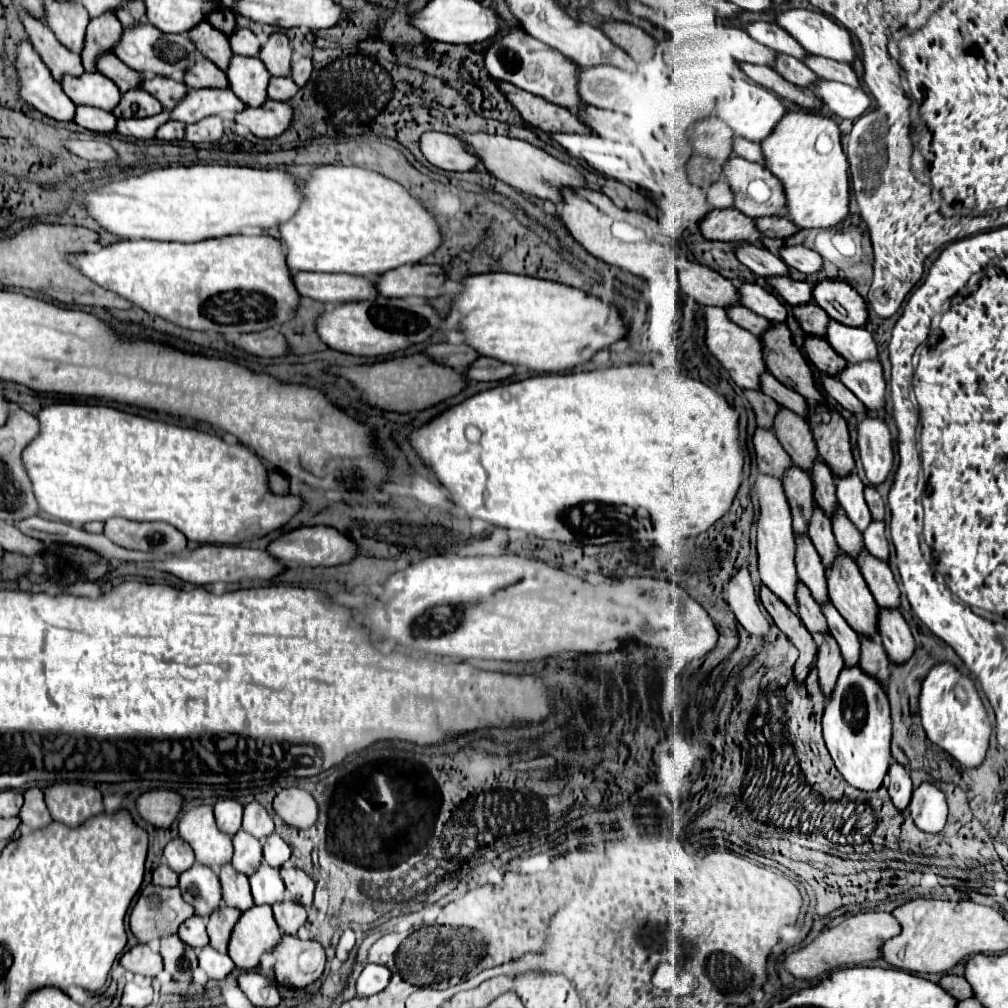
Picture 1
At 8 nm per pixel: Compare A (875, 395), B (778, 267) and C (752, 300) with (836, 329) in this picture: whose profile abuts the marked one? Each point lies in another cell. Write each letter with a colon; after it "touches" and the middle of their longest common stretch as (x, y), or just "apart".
A: touches (862, 361)
B: apart
C: apart

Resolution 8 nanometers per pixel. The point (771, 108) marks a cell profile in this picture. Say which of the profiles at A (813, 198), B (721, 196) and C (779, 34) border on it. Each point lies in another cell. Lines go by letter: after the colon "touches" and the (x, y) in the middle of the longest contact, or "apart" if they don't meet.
A: touches (775, 127)
B: apart
C: apart

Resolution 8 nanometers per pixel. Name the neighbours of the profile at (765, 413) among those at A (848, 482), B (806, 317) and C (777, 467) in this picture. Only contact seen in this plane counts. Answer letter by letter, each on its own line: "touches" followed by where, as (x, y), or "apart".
A: apart
B: apart
C: touches (764, 428)

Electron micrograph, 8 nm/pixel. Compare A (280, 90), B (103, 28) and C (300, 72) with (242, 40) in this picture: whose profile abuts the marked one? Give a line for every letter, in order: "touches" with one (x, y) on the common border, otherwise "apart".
A: apart
B: apart
C: apart

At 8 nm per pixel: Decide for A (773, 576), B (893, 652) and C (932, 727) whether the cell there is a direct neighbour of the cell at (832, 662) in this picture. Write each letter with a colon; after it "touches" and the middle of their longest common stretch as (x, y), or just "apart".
A: apart
B: apart
C: apart

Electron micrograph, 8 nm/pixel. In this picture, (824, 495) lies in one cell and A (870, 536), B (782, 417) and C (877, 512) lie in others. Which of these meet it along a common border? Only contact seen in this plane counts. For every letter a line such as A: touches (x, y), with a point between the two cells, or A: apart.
A: apart
B: touches (811, 464)
C: apart

